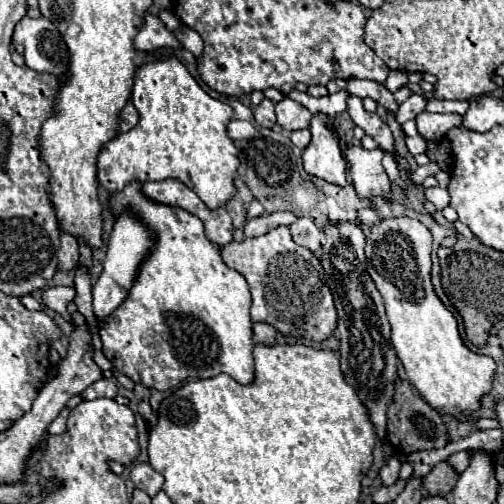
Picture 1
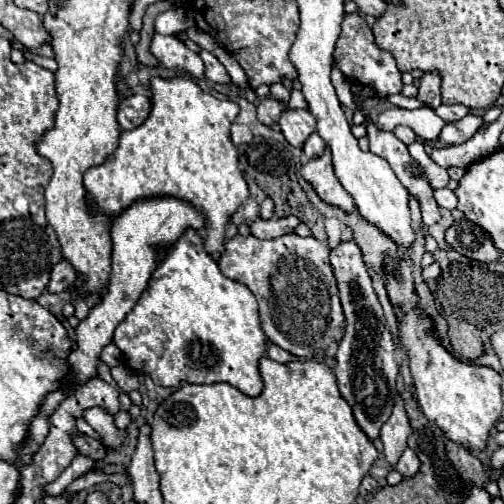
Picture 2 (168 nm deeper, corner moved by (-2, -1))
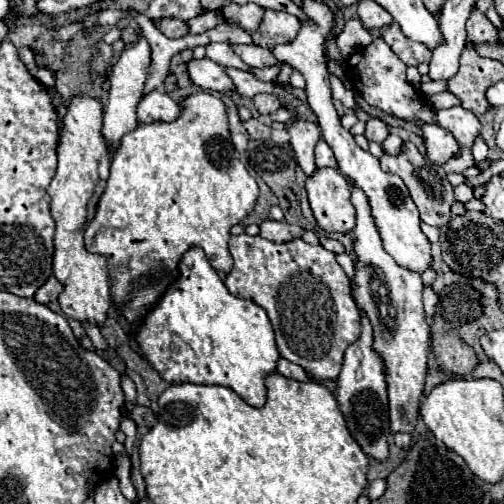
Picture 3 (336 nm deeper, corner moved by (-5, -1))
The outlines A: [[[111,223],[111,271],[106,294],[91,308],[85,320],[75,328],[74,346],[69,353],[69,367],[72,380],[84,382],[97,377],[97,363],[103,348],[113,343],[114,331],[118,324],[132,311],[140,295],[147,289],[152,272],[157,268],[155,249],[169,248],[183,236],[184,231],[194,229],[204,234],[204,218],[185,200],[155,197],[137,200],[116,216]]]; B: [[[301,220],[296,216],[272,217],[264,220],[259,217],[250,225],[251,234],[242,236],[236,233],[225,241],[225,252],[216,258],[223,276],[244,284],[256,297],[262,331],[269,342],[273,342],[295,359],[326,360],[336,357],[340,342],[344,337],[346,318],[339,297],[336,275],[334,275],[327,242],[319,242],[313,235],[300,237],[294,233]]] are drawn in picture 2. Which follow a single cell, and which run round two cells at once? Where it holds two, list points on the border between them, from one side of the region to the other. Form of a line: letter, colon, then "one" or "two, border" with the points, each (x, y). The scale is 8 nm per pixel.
A: one
B: two, border (293, 232), (263, 239), (251, 235)

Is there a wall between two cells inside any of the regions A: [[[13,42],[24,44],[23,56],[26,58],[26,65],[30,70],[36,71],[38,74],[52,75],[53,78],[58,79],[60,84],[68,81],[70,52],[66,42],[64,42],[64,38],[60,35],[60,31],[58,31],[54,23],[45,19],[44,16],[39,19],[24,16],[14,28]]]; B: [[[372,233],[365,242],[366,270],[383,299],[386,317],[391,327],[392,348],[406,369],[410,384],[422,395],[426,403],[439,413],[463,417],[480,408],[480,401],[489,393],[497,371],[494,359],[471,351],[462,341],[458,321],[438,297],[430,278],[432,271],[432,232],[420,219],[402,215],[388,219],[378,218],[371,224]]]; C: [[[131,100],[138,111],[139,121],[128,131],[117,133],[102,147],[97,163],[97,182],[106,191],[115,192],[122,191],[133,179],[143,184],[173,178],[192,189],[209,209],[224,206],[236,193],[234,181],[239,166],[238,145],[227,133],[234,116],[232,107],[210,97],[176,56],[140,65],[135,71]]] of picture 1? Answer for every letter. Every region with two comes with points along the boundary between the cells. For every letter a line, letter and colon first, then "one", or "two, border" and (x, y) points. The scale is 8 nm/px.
A: one
B: one
C: one

